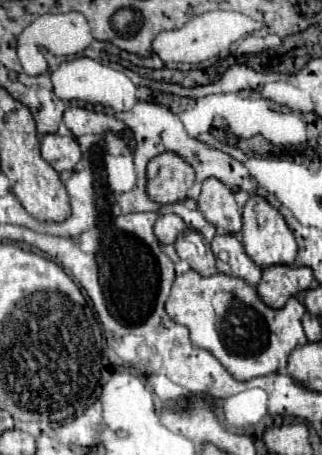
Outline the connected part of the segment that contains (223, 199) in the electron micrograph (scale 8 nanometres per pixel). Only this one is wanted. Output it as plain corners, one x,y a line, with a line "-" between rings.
207,178
203,182
197,206
205,220
219,232
237,234
241,230
241,212
237,208
235,194
217,178

